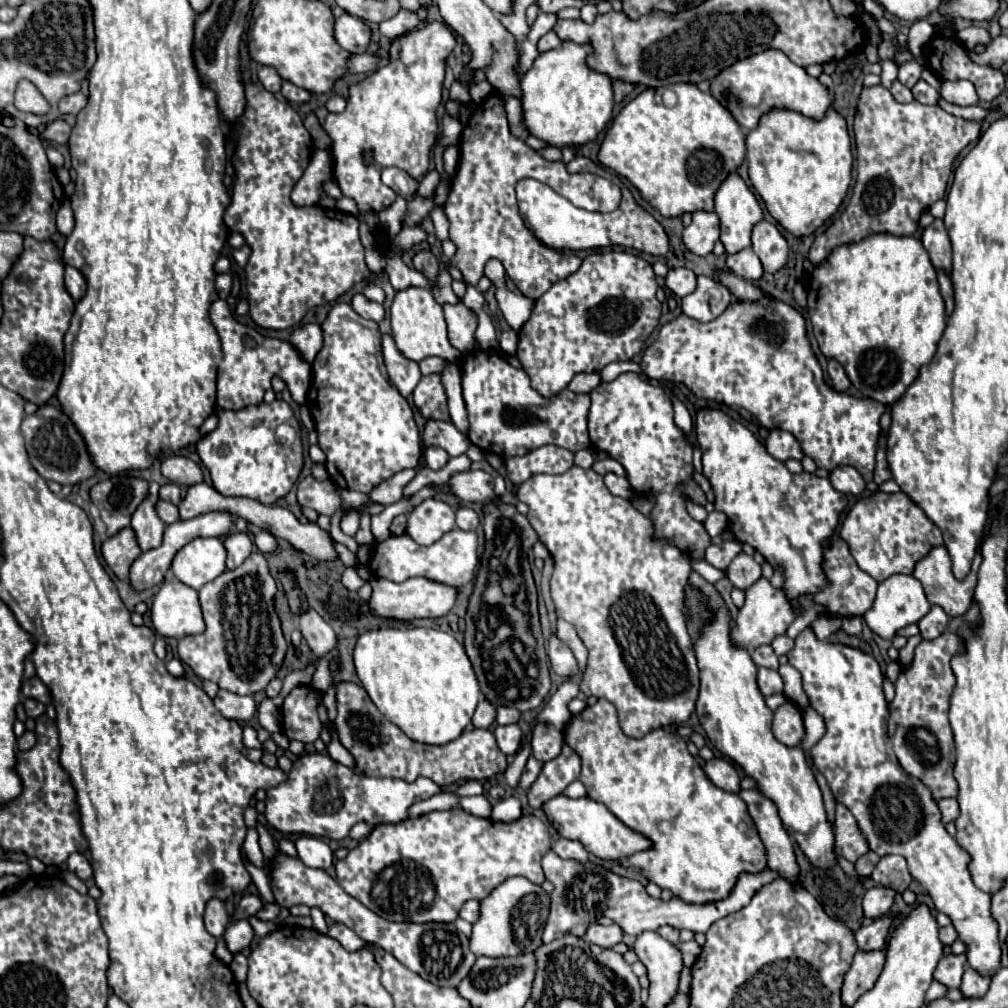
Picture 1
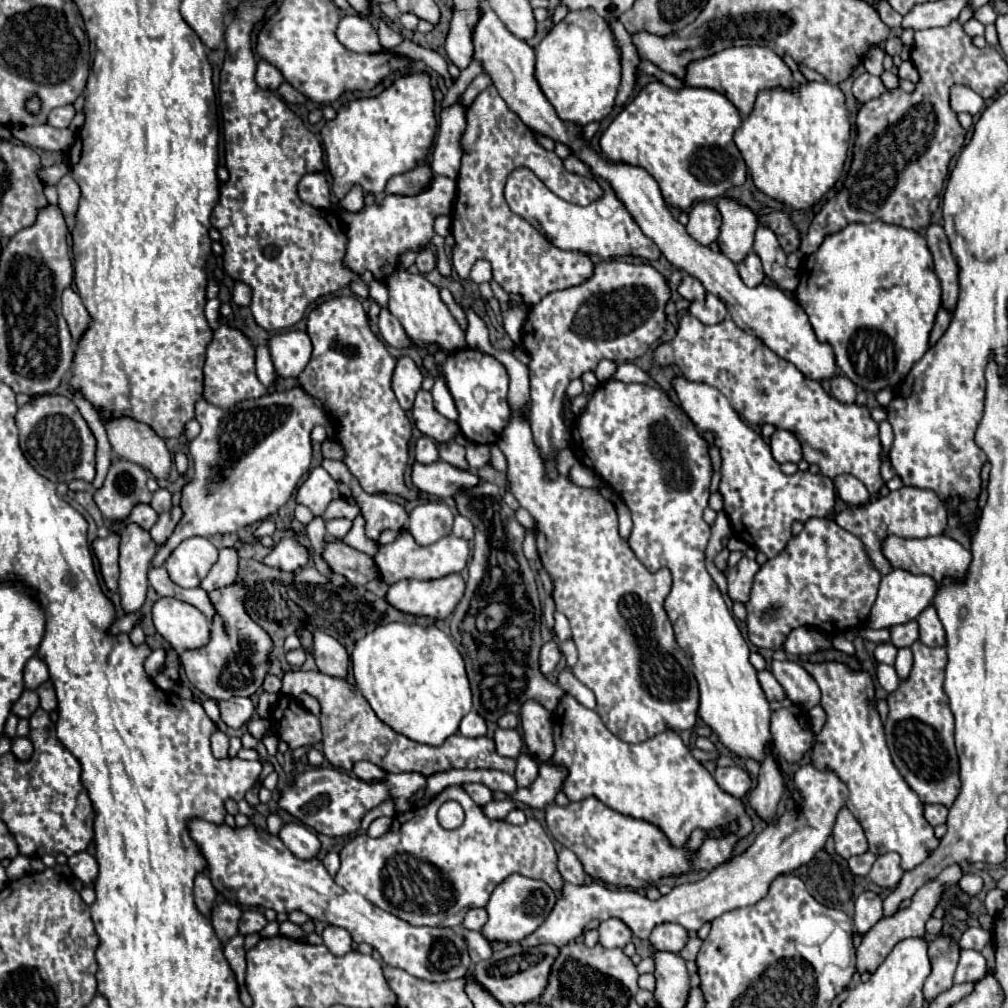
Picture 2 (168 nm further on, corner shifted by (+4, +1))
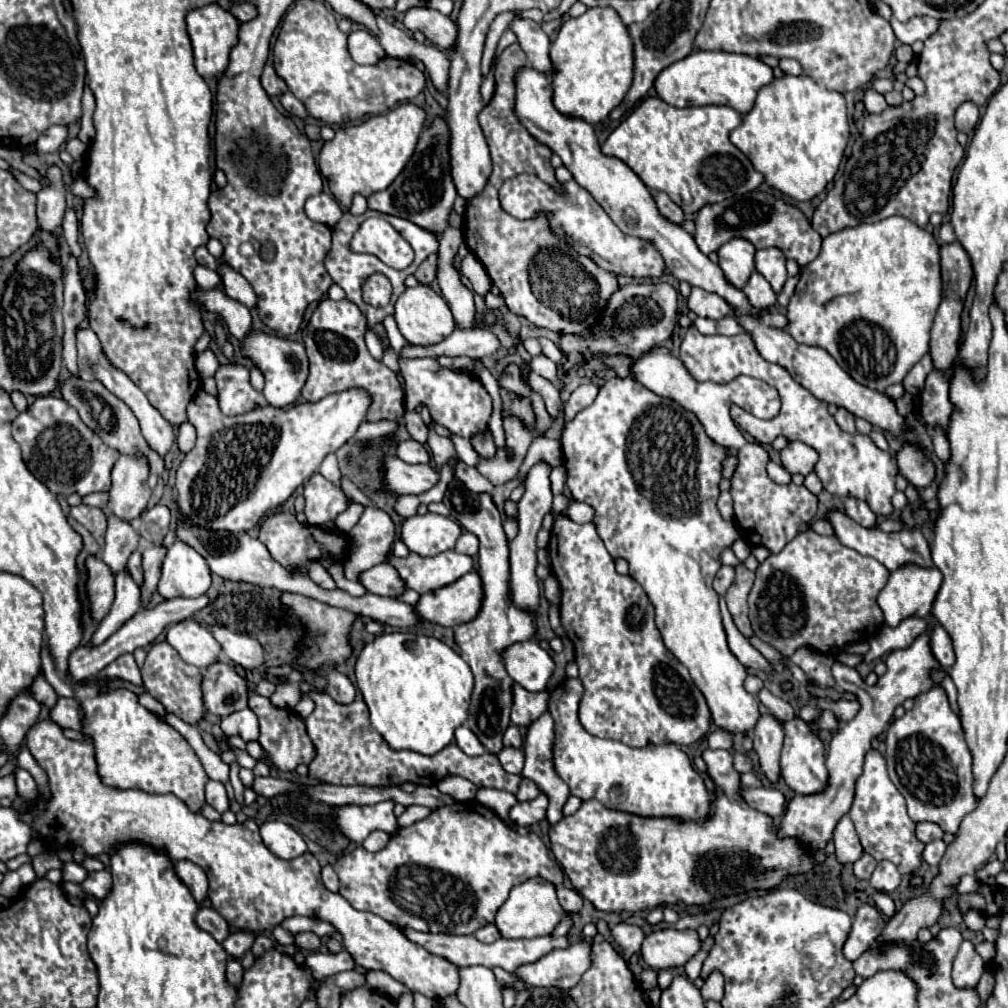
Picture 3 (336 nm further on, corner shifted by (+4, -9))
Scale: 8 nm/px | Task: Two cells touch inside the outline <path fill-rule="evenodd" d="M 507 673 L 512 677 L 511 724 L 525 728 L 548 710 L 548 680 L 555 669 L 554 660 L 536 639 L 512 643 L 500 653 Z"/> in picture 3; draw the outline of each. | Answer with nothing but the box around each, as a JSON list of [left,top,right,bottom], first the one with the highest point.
[[500,639,555,693],[511,684,549,728]]

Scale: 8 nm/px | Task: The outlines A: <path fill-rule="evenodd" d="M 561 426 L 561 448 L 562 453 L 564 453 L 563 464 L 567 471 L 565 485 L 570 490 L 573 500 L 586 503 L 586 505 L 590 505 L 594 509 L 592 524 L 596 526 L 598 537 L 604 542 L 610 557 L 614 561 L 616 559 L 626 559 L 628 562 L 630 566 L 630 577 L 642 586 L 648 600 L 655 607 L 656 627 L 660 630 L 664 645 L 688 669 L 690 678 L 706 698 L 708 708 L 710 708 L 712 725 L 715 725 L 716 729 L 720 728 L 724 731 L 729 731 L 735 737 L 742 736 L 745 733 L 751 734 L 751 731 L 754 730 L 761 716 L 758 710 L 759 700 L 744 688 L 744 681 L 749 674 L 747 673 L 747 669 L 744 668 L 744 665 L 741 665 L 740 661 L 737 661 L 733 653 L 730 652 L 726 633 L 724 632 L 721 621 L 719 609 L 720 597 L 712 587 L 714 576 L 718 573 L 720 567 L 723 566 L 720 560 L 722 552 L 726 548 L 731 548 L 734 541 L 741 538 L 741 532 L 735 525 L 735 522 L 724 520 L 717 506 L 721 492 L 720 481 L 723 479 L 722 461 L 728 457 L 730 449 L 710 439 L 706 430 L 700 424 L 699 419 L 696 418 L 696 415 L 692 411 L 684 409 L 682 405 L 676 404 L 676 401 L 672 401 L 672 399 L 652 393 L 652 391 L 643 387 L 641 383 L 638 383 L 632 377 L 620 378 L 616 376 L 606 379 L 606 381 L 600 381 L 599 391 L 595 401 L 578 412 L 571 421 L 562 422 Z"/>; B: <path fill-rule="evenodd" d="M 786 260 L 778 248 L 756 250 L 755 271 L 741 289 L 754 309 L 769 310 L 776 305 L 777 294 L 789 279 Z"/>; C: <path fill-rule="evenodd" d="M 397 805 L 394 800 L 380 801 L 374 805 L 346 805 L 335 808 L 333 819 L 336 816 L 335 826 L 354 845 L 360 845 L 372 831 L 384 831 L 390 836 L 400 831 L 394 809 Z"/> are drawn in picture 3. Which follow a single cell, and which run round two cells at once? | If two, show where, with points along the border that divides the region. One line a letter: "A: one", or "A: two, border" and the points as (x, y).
A: one
B: two, border (755, 271), (757, 270), (777, 293)
C: one

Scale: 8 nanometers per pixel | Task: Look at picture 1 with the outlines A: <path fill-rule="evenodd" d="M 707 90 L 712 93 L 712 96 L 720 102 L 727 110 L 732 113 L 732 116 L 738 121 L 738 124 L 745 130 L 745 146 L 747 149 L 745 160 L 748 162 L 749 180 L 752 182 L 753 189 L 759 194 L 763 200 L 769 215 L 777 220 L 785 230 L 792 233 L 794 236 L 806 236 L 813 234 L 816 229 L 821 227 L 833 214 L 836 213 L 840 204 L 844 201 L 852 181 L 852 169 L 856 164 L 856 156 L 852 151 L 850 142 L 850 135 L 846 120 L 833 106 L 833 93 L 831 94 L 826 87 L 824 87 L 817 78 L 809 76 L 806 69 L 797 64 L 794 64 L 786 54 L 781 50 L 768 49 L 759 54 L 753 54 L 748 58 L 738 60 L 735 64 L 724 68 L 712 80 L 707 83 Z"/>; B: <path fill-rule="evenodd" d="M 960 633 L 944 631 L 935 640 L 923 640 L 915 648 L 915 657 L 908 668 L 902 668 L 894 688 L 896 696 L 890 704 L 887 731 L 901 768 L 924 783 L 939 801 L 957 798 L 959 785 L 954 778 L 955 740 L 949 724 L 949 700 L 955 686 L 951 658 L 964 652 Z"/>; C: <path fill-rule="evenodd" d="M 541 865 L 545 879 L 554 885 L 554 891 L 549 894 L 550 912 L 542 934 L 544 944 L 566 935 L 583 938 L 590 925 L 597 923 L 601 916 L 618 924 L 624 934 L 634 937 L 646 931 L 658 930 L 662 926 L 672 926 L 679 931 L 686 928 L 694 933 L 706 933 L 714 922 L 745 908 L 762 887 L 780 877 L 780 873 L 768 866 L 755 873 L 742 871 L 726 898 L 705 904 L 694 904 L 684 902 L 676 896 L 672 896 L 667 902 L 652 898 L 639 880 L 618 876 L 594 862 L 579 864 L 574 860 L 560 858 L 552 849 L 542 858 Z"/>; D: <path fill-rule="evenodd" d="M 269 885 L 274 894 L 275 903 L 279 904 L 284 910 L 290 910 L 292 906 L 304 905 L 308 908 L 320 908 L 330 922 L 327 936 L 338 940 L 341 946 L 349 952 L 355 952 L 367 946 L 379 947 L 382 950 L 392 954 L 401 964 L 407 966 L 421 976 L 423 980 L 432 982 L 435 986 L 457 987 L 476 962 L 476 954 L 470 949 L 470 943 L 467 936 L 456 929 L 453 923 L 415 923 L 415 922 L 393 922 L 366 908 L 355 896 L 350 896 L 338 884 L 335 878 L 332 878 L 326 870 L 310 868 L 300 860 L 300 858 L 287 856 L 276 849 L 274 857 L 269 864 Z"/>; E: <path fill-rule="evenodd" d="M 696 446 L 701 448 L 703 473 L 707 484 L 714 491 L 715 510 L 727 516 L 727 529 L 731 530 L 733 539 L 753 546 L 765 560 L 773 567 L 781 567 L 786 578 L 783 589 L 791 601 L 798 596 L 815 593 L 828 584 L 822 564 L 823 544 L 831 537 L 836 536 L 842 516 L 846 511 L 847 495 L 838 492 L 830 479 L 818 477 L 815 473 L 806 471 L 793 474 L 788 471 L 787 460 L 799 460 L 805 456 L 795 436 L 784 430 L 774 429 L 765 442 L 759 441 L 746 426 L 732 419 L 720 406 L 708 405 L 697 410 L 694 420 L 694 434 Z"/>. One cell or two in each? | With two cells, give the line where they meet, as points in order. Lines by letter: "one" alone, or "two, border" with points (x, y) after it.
A: two, border (832, 104), (818, 119), (793, 109), (772, 107), (746, 132)
B: one
C: one
D: two, border (330, 922), (347, 925), (368, 945)
E: two, border (764, 442), (764, 447), (774, 457), (785, 462)

